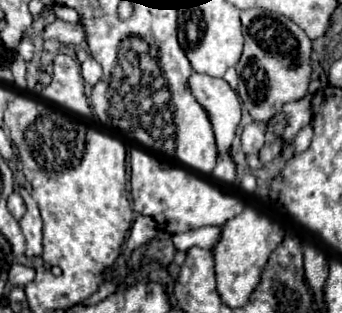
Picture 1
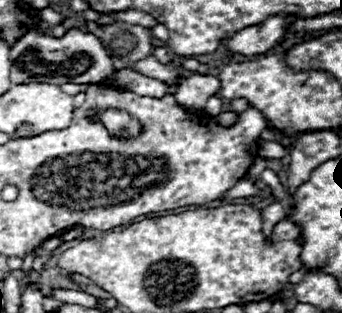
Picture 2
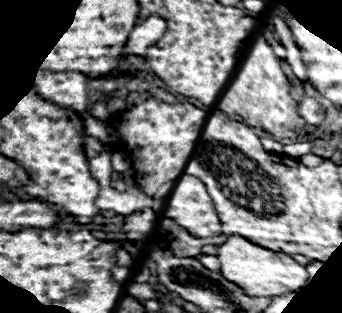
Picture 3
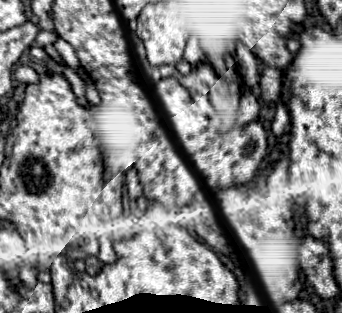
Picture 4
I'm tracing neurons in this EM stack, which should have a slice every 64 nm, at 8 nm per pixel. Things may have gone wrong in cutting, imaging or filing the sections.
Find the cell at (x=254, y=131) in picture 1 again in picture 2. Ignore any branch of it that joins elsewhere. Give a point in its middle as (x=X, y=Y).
(x=150, y=66)

